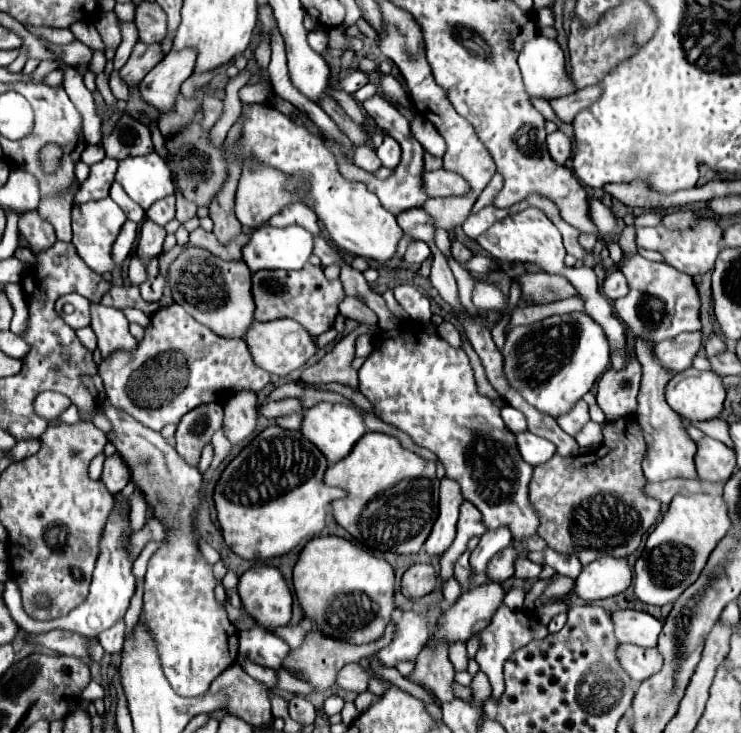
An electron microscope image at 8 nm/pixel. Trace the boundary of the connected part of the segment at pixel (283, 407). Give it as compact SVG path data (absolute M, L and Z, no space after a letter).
M283 399L283 401L271 401L271 403L265 403L261 409L259 409L259 415L265 417L265 419L277 419L281 415L289 415L293 411L301 411L301 403L297 399Z

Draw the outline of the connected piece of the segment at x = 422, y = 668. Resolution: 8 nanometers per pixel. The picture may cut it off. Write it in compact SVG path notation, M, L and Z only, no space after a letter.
M439 645L435 651L423 649L417 657L415 671L407 677L413 683L421 683L427 691L435 695L439 703L455 701L455 669L447 657L447 647Z

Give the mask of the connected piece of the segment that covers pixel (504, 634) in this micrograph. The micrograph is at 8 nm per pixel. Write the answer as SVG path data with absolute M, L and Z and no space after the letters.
M501 603L499 609L495 611L495 615L491 617L491 623L483 631L479 631L479 651L475 655L475 661L479 663L483 673L489 677L491 687L493 687L493 697L499 697L505 689L505 685L503 685L503 663L509 659L509 655L513 655L519 647L523 647L535 639L543 639L547 635L545 625L529 623L529 621L531 619L523 611L511 611L505 603Z

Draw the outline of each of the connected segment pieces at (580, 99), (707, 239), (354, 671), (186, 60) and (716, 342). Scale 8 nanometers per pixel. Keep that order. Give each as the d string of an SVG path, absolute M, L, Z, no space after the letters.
M591 85L591 87L585 87L585 89L575 91L575 93L567 95L567 97L551 99L549 105L553 107L555 115L557 115L563 123L571 123L573 117L575 117L581 109L589 107L589 105L599 97L599 93L601 93L599 87L597 87L597 85Z
M699 215L699 225L689 229L689 231L671 231L665 229L663 225L657 227L639 227L637 229L637 247L649 249L649 251L659 251L667 263L671 263L677 271L683 271L687 275L701 275L707 273L709 269L713 269L715 259L719 255L719 243L723 237L723 229L717 225L717 217L705 217Z
M349 663L345 665L341 671L339 671L339 677L337 677L337 685L347 689L347 691L355 691L355 693L361 693L367 689L371 681L371 675L359 665L359 663Z
M185 47L185 51L171 49L157 67L153 67L141 81L141 97L155 105L169 109L175 103L181 83L193 73L197 59L195 47Z
M709 335L707 343L705 343L705 353L707 355L715 355L715 353L721 353L725 349L725 341L719 339L717 335Z

